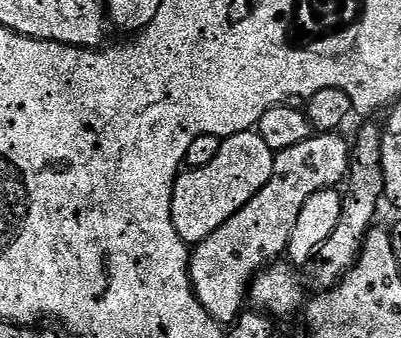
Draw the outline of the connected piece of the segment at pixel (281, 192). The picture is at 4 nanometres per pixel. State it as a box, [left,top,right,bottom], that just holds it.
[190,132,351,322]

